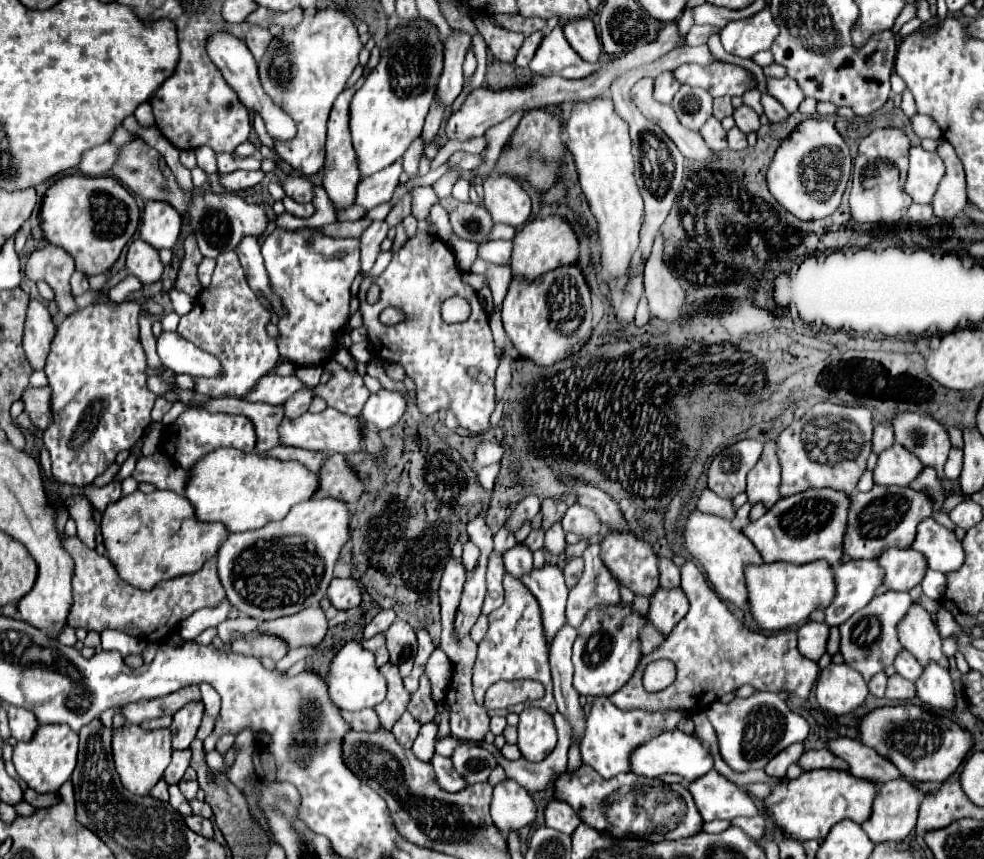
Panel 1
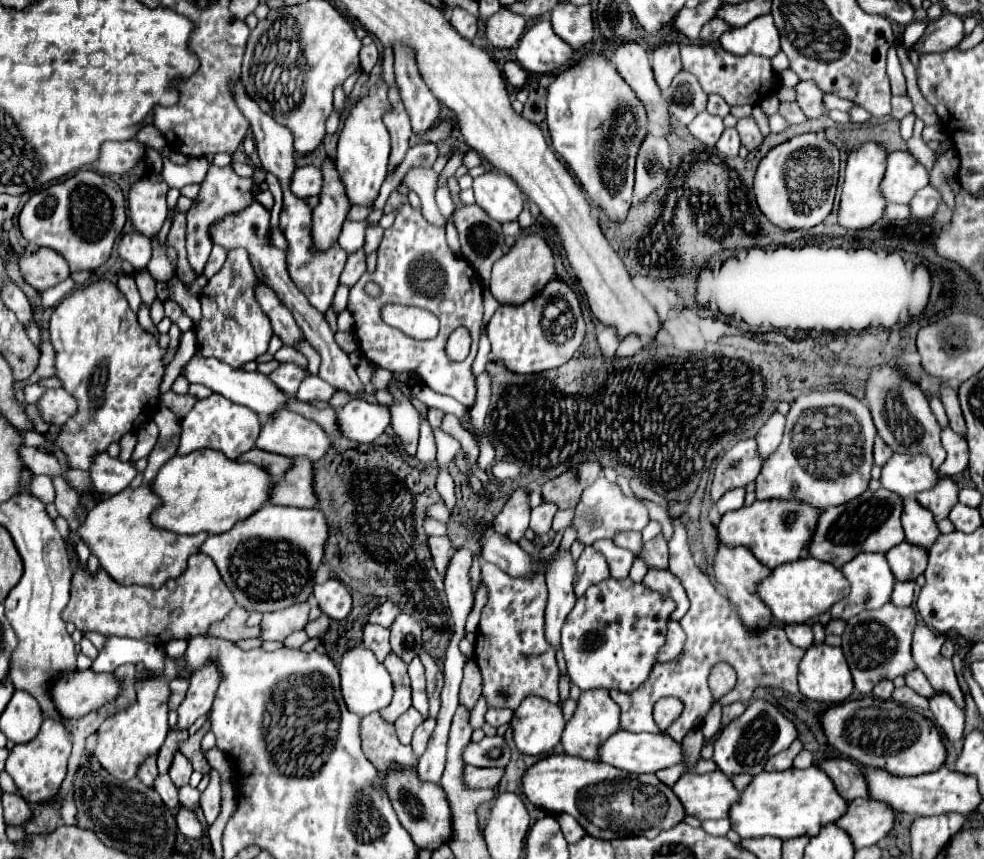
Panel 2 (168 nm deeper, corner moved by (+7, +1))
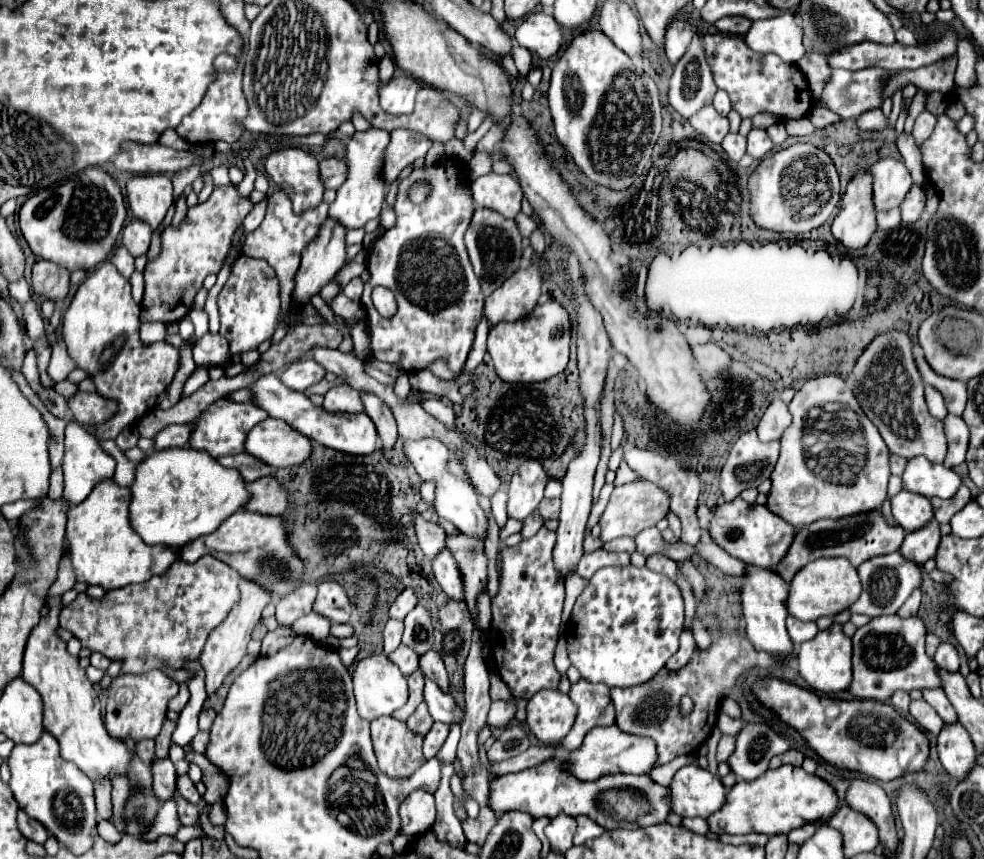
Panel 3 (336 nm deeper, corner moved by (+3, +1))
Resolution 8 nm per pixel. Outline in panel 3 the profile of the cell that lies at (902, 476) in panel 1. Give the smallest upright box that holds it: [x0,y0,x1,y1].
[904,457,962,499]

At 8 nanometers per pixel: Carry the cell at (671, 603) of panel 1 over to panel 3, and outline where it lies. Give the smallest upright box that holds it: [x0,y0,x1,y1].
[646,555,676,579]

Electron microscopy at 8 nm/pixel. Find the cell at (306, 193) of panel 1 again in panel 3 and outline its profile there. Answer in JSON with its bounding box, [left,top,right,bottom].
[320,157,348,189]

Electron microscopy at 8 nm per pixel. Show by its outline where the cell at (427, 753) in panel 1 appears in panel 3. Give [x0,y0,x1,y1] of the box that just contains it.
[424,723,450,759]

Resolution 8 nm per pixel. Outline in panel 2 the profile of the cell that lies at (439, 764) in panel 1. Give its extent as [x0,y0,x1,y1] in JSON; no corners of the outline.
[462,765,504,789]

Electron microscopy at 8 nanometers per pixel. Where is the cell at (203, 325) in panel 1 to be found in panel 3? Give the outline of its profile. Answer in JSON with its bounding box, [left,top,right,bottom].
[218,257,280,355]

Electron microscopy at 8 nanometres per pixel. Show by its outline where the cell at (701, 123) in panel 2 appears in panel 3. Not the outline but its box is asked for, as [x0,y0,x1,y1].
[690,105,728,143]

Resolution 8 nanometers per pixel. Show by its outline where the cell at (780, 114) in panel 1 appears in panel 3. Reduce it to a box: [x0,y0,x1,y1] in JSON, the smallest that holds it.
[808,107,840,127]

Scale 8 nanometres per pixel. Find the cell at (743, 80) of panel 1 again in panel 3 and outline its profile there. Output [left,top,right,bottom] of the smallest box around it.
[704,33,812,121]

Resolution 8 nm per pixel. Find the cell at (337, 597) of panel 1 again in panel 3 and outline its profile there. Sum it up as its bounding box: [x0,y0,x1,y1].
[314,581,352,623]

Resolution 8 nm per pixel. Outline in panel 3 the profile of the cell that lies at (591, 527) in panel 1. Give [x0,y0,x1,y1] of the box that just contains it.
[600,479,670,541]

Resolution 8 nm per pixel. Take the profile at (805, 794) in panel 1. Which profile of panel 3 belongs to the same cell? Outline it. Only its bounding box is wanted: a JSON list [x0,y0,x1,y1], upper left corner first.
[708,765,838,835]

